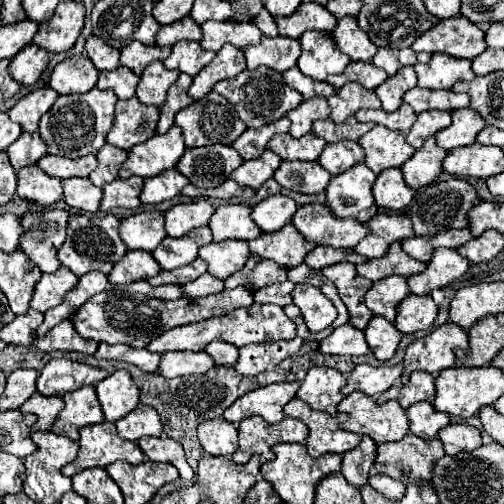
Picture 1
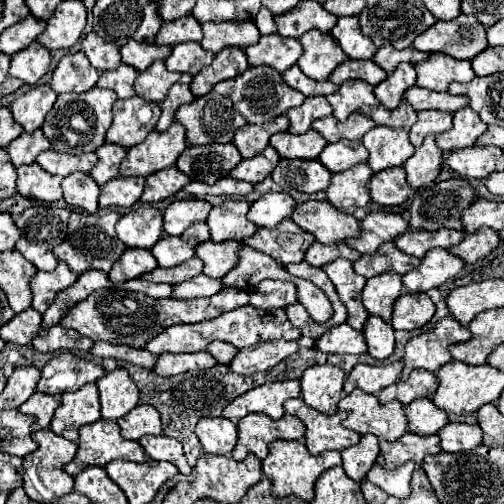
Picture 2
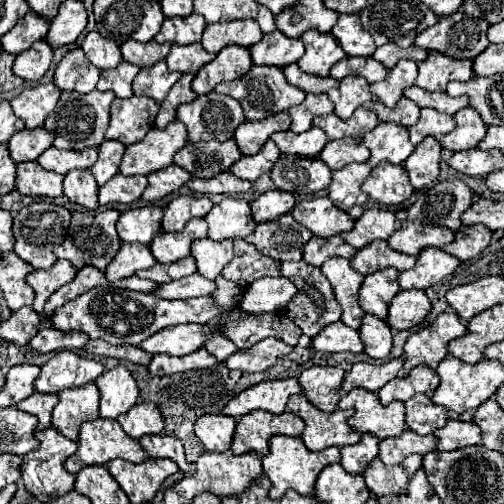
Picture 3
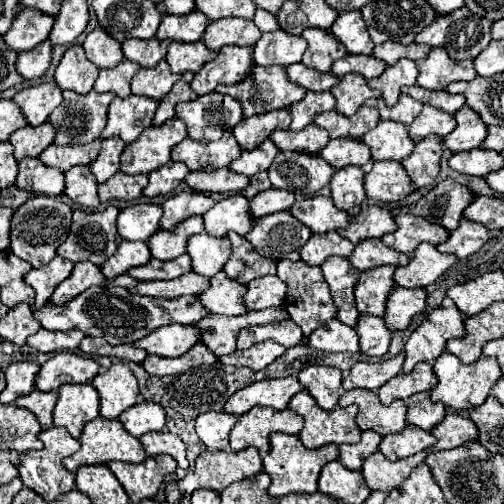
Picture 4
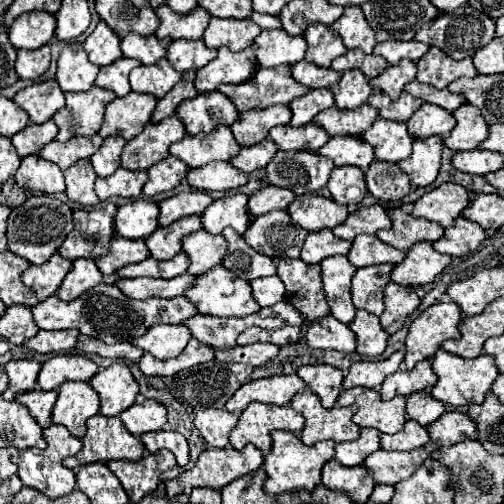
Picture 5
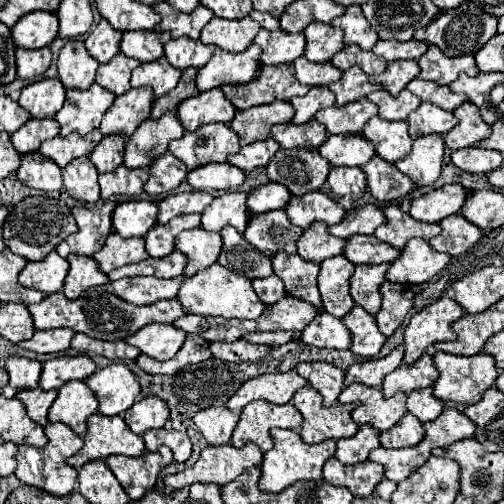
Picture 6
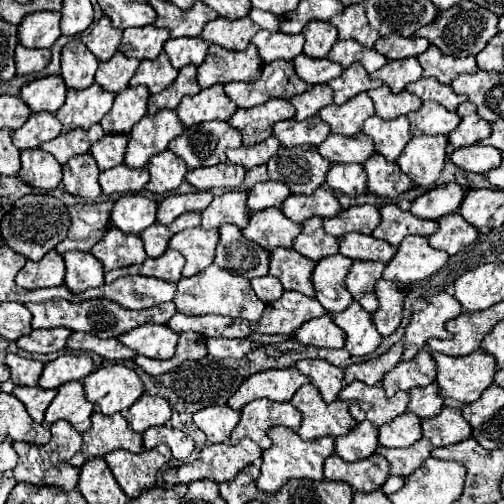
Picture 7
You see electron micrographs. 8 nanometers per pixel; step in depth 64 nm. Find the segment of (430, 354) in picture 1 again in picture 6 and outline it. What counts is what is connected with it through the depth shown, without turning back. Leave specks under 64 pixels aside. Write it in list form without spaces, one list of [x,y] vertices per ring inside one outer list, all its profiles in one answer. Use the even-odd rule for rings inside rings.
[[[444,296],[414,314],[404,330],[404,364],[414,364],[434,342],[454,340],[456,334],[450,326],[462,314],[462,306]]]

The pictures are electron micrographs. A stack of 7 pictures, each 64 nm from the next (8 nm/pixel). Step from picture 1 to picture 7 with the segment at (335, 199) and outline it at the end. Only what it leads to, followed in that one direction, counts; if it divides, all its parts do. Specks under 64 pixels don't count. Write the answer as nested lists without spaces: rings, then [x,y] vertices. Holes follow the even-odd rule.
[[[332,164],[326,172],[326,184],[336,192],[356,196],[366,188],[366,172],[360,164]]]

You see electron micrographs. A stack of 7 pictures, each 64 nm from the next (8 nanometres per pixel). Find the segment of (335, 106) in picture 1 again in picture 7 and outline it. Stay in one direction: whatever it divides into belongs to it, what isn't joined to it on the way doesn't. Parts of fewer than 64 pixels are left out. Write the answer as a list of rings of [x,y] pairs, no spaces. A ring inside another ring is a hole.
[[[354,62],[350,68],[346,68],[342,72],[342,76],[338,80],[332,82],[332,90],[334,90],[334,102],[336,104],[344,104],[346,100],[350,100],[352,96],[366,92],[370,88],[378,88],[382,82],[368,78],[368,72],[364,70],[364,66],[360,62]]]

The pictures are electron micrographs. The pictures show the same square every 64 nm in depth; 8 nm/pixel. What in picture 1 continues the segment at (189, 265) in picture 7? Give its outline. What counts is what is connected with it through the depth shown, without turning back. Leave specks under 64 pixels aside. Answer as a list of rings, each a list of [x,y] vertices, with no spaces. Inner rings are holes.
[[[226,240],[210,242],[204,248],[200,248],[198,254],[206,260],[208,274],[226,280],[228,276],[232,276],[232,272],[238,272],[244,266],[244,260],[248,260],[250,250],[244,240]]]

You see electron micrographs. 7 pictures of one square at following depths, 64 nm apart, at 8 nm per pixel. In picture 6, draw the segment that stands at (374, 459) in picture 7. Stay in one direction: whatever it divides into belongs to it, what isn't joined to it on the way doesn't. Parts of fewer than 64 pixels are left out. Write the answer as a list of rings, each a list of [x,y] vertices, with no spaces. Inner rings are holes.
[[[330,458],[324,464],[324,480],[336,486],[346,486],[354,496],[368,496],[384,478],[384,466],[376,462],[360,462],[356,466],[344,466],[338,458]]]

